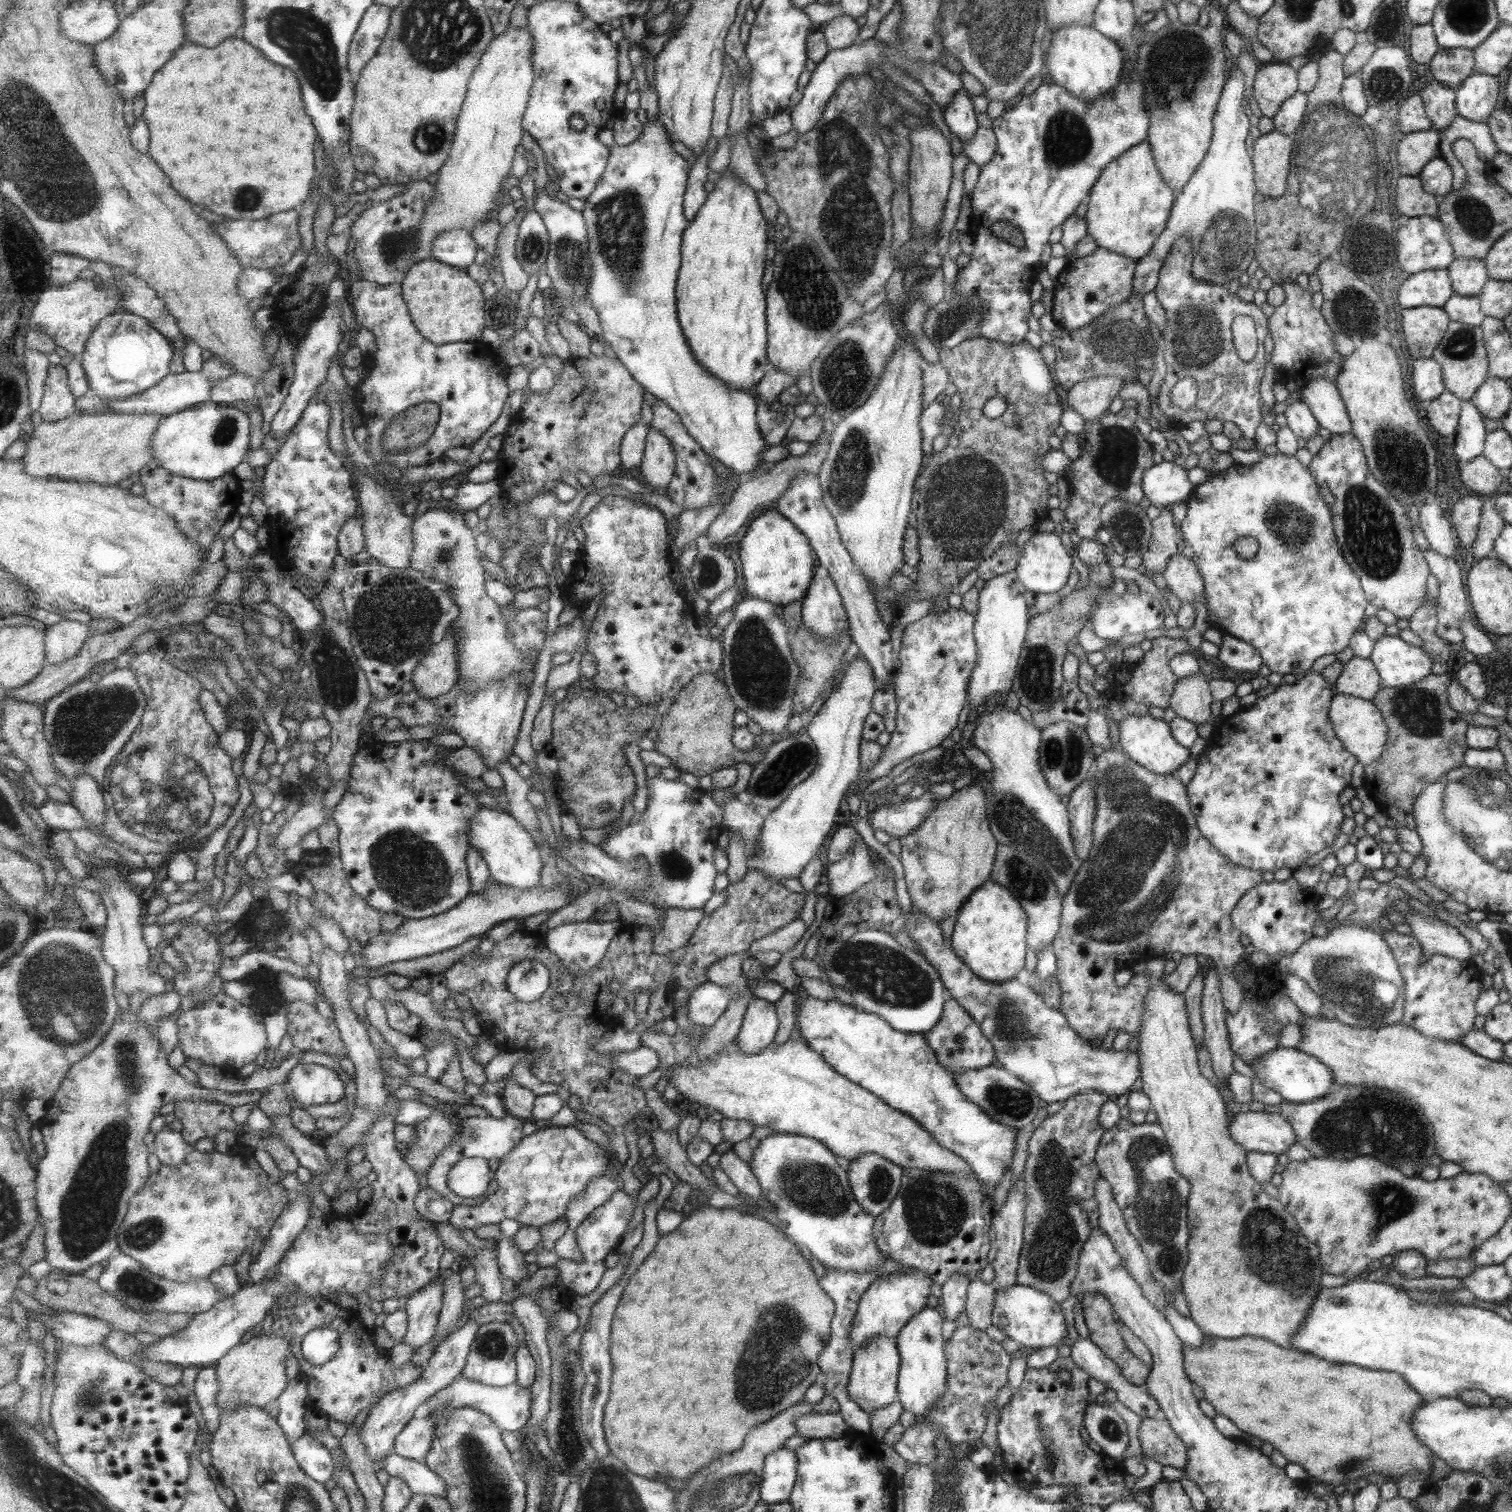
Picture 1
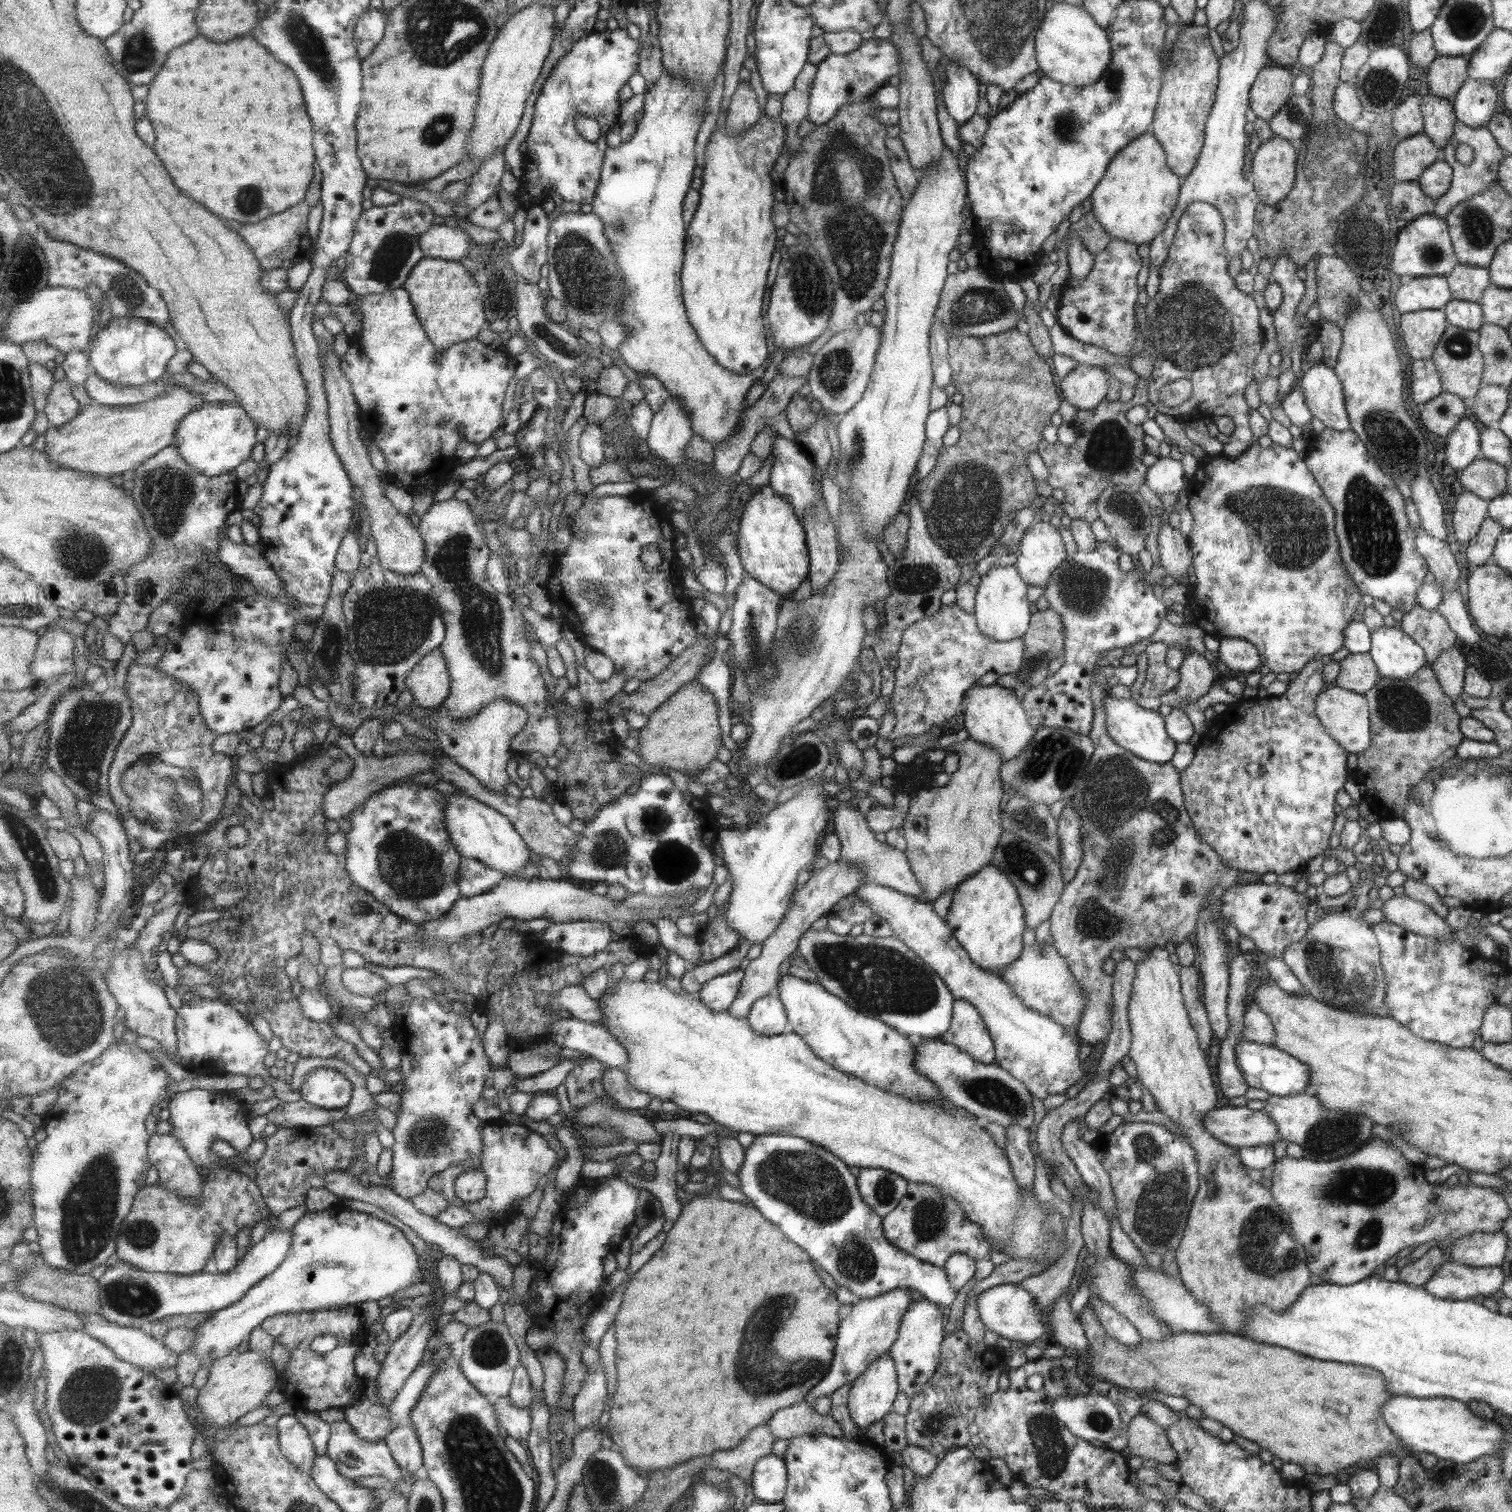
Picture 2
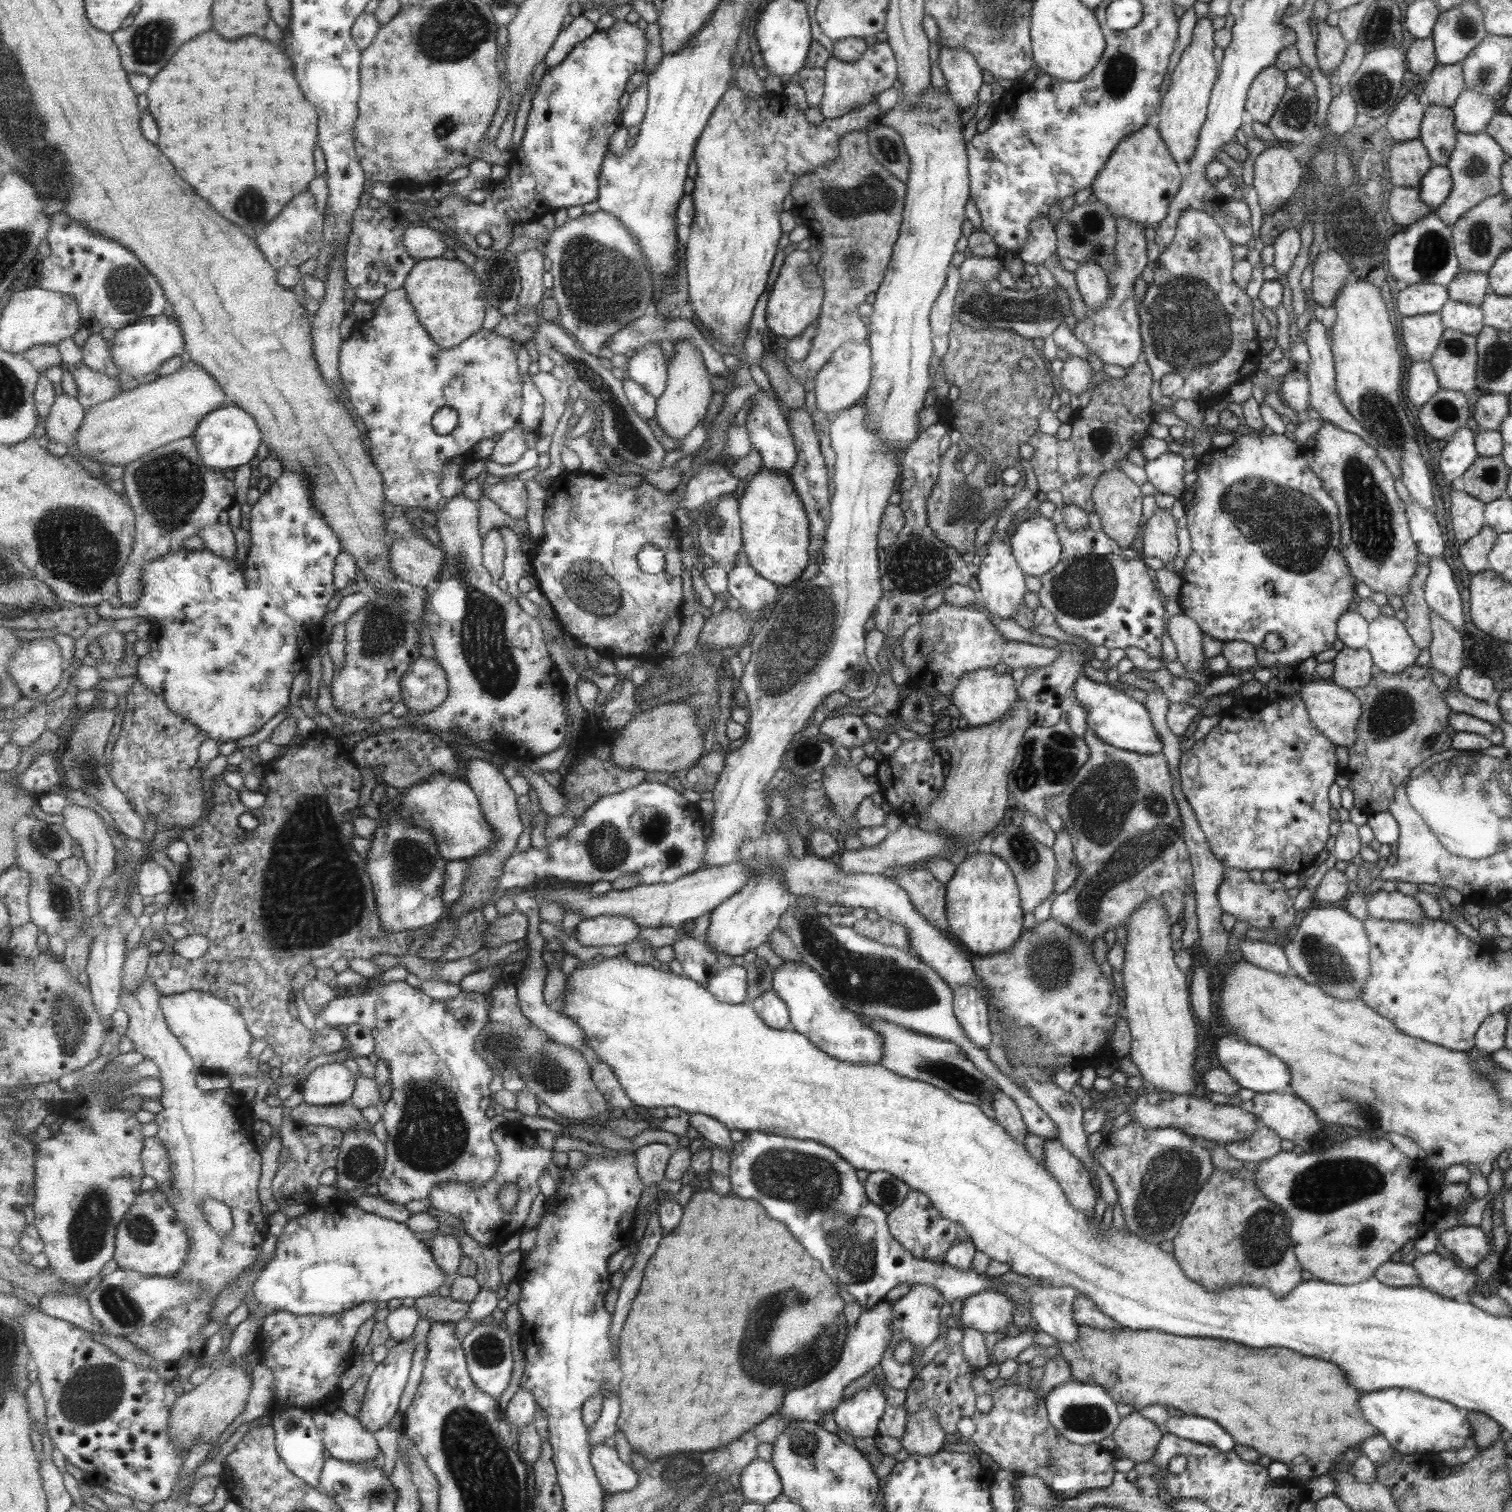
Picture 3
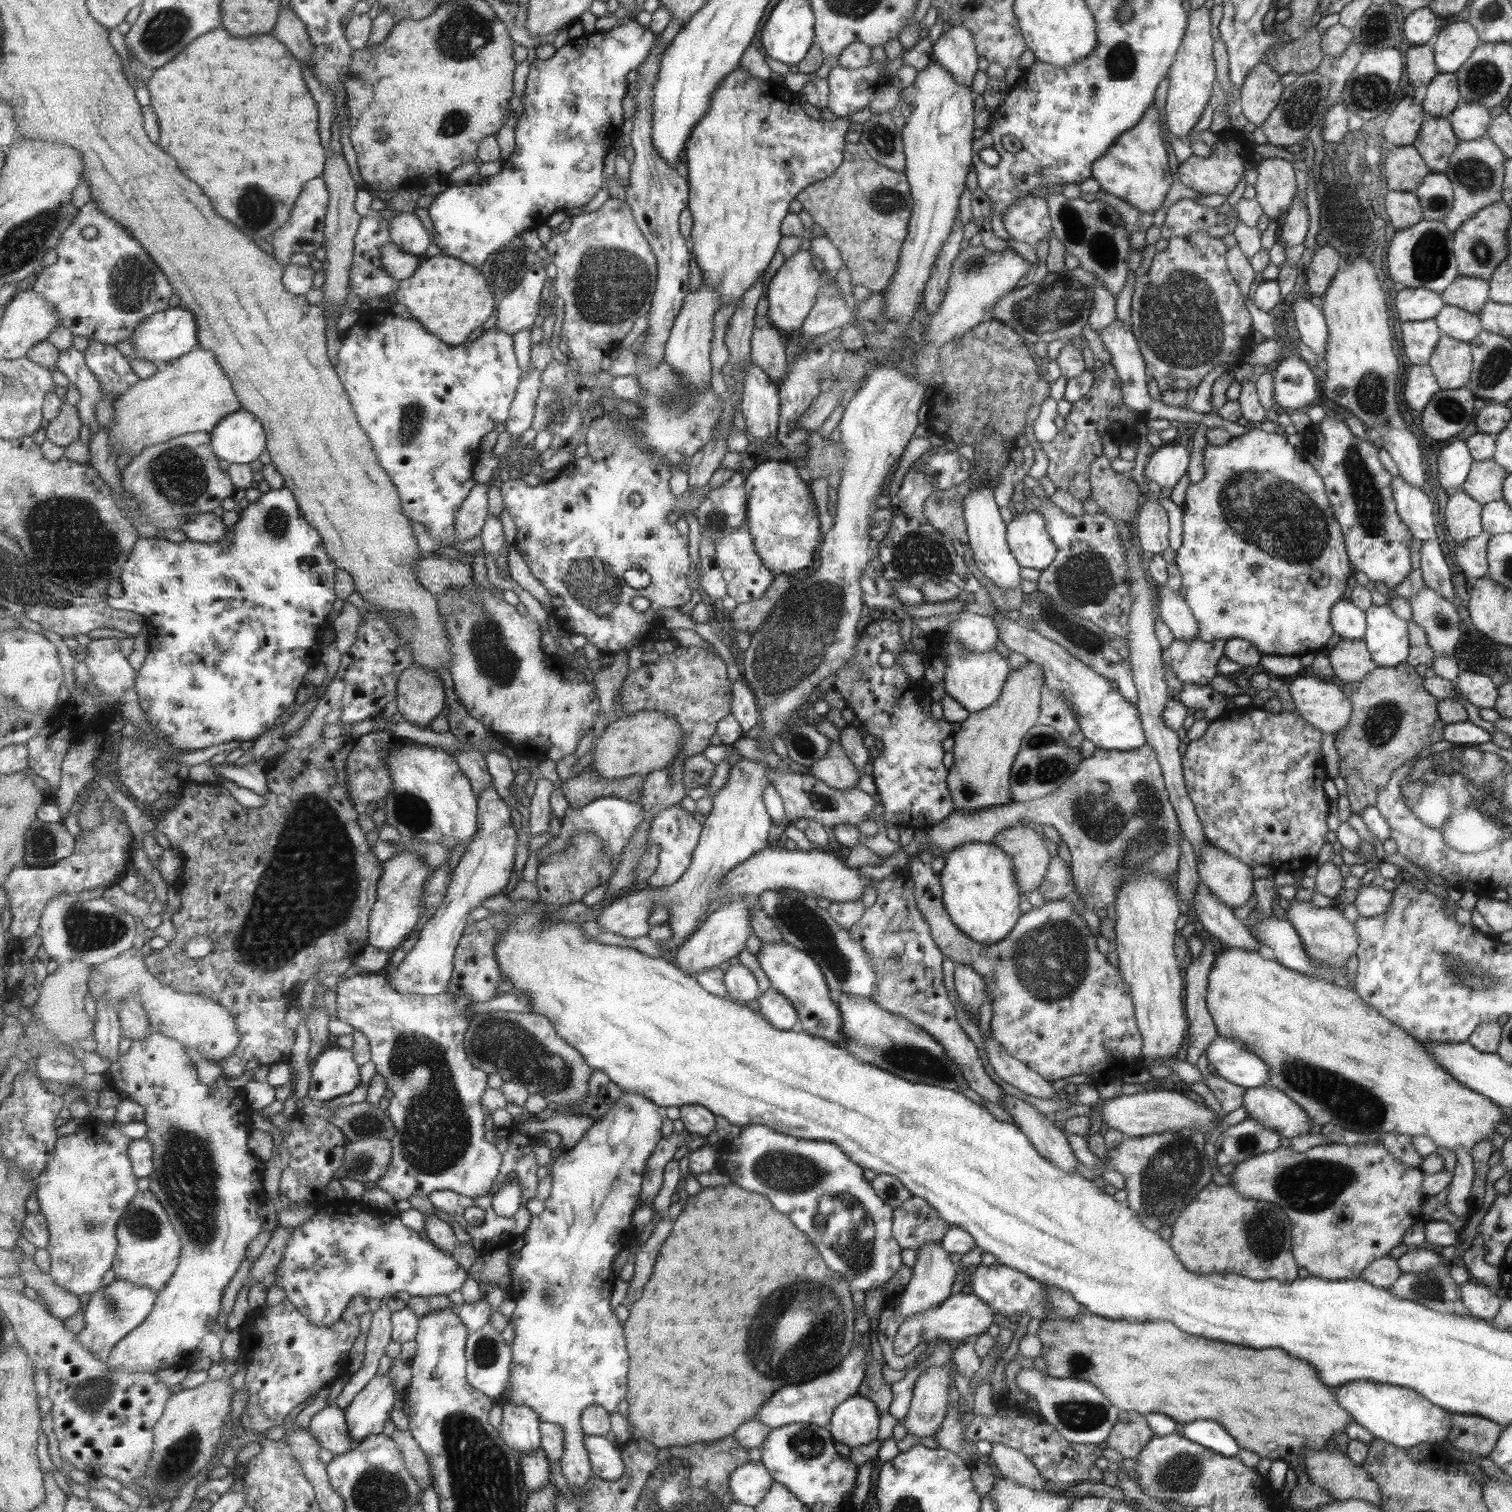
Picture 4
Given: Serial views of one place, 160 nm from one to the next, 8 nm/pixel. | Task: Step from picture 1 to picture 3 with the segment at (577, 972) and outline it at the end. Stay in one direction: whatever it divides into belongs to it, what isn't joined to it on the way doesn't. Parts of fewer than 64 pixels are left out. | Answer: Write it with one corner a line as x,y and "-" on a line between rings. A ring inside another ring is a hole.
601,915
581,920
574,938
582,946
609,946
627,944
640,938
644,928
632,918
623,915

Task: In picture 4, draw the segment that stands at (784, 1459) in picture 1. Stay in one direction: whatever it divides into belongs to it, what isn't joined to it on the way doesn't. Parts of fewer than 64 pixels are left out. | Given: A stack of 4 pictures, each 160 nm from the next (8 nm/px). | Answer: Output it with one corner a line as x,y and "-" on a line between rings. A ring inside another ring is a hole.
747,1461
730,1476
731,1492
739,1503
757,1506
770,1489
773,1479
761,1462

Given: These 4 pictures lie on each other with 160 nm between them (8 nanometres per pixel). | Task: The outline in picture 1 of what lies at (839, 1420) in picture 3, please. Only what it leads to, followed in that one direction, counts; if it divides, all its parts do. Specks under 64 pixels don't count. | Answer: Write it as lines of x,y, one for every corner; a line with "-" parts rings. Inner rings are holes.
887,1337
869,1339
867,1345
863,1345
861,1349
854,1352
852,1363
847,1395
863,1412
869,1415
870,1412
883,1408
898,1399
897,1386
900,1359
895,1339
887,1339

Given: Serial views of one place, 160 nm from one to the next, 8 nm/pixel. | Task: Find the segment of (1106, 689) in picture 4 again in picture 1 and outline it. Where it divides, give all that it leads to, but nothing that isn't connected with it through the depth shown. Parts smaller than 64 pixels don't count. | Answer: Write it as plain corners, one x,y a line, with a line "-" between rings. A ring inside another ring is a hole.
1125,715
1117,721
1118,742
1129,758
1143,765
1155,774
1175,774
1176,770
1188,760
1188,748
1180,744
1170,733
1170,725
1163,718
1151,715

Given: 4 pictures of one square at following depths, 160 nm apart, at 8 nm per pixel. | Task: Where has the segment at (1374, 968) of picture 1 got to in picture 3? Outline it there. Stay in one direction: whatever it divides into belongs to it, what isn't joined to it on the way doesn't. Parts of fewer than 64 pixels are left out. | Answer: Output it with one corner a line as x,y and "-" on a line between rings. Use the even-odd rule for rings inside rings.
1309,907
1297,918
1290,942
1283,945
1291,974
1303,982
1320,986
1336,999
1360,998
1360,988
1369,976
1370,943
1362,921
1341,908

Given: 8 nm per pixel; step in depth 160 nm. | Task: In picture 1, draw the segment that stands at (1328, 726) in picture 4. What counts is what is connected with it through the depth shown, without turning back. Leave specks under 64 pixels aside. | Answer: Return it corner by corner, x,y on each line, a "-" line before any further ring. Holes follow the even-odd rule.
1334,692
1330,698
1329,717
1334,725
1334,733
1342,741
1342,745
1351,751
1361,764
1364,766
1369,764
1382,753
1386,744
1386,723
1374,703
1367,699

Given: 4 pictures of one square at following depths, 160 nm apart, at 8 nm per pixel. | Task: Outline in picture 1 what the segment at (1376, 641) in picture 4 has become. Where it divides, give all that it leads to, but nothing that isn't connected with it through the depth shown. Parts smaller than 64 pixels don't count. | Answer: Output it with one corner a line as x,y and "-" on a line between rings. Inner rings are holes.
1397,635
1378,639
1369,659
1378,670
1381,687
1413,685
1429,675
1431,661
1417,646
1406,644

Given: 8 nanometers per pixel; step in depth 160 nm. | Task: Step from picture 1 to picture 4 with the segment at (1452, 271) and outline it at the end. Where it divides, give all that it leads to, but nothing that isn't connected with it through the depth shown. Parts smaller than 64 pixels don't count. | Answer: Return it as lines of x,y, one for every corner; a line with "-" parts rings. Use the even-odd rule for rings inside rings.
1457,276
1441,294
1442,301
1477,315
1489,300
1489,282
1479,278

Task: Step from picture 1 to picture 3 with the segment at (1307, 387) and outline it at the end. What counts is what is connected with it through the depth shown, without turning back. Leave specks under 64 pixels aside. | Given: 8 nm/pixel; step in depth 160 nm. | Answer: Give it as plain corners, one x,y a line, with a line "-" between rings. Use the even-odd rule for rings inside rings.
1312,318
1305,324
1304,343
1307,345
1307,350
1309,351
1309,363
1307,364
1307,372
1305,374
1307,375
1307,382
1310,382
1310,408
1313,408
1319,414
1319,418
1322,418
1325,423
1339,427
1339,430
1357,434
1359,438
1363,438
1367,442
1370,440
1369,434
1363,430
1357,420
1353,419
1353,416
1350,416
1345,411
1341,400
1337,397
1337,392
1335,391
1334,361
1331,355
1330,344
1327,342
1327,336
1325,335
1325,327
1321,324
1321,321

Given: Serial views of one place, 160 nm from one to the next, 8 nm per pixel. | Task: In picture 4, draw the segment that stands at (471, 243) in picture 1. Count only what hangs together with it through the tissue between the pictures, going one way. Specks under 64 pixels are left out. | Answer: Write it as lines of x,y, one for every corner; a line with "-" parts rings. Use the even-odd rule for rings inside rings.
398,213
389,218
391,240
394,246
424,259
425,250
434,243
427,228
415,213

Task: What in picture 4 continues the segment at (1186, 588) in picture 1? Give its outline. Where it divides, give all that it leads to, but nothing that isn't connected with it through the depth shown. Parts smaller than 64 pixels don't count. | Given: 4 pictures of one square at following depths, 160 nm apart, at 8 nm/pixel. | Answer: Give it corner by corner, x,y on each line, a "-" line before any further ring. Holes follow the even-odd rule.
1142,499
1135,521
1142,550
1154,555
1168,548
1167,514
1156,500

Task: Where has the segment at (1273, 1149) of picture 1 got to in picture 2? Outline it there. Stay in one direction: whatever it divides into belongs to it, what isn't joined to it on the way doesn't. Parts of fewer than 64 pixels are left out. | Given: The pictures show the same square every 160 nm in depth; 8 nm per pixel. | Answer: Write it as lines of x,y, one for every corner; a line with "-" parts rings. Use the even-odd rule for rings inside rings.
1226,1106
1203,1114
1202,1127
1219,1142
1231,1147
1273,1144
1279,1139
1274,1122
1263,1110

